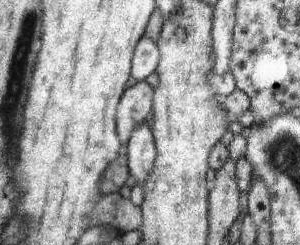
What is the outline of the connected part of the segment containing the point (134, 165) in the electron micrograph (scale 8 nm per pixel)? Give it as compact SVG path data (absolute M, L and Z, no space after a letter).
M147 123L135 127L126 144L128 168L131 176L139 184L143 184L156 157L156 146L152 130Z

